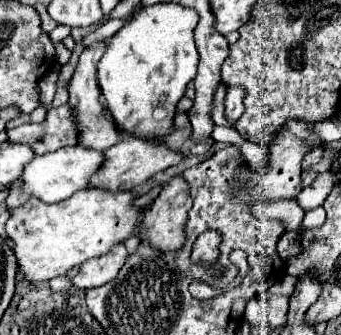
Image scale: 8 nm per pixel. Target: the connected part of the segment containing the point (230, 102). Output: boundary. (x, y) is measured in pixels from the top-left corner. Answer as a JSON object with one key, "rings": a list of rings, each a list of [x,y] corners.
{"rings":[[[227,87],[227,97],[225,97],[225,117],[229,123],[237,123],[239,117],[243,115],[245,111],[245,105],[243,105],[243,89],[241,87]]]}

